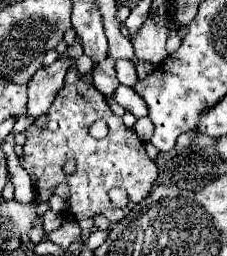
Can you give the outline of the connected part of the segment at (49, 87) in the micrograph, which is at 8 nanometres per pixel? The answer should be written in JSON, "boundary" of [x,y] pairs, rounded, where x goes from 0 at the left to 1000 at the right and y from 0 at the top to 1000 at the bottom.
{"boundary":[[[264,223],[229,254],[150,285],[123,332],[123,402],[115,402],[115,441],[106,441],[115,457],[167,465],[220,426],[247,363],[282,332],[282,293],[300,262],[308,262],[300,223]]]}

